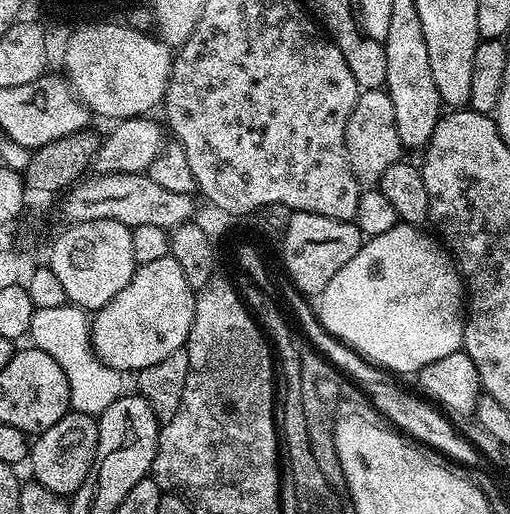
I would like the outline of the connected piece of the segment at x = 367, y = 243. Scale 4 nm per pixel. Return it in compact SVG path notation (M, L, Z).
M398 222L391 230L387 230L387 234L368 237L362 243L359 254L355 254L355 258L351 258L351 262L347 262L347 266L343 266L343 270L339 270L339 274L335 274L335 278L331 278L331 282L327 282L327 286L319 297L319 303L321 303L321 308L319 306L319 319L325 331L340 339L342 343L348 344L350 348L360 353L368 361L380 366L382 369L388 370L390 373L393 371L416 374L420 372L423 366L427 366L431 362L439 362L439 358L447 358L447 354L455 354L462 351L465 343L463 277L455 263L454 257L428 231L426 231L427 233L421 231L425 230L422 230L416 224L402 224Z

